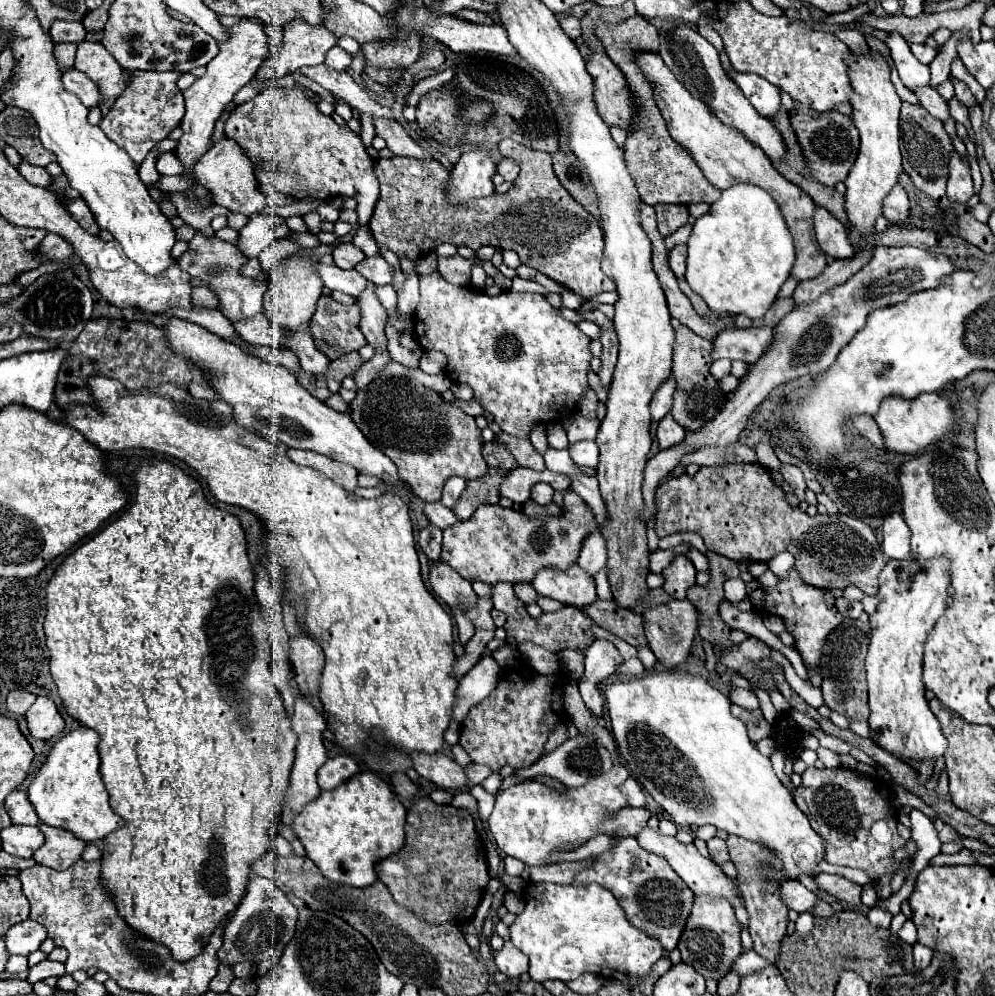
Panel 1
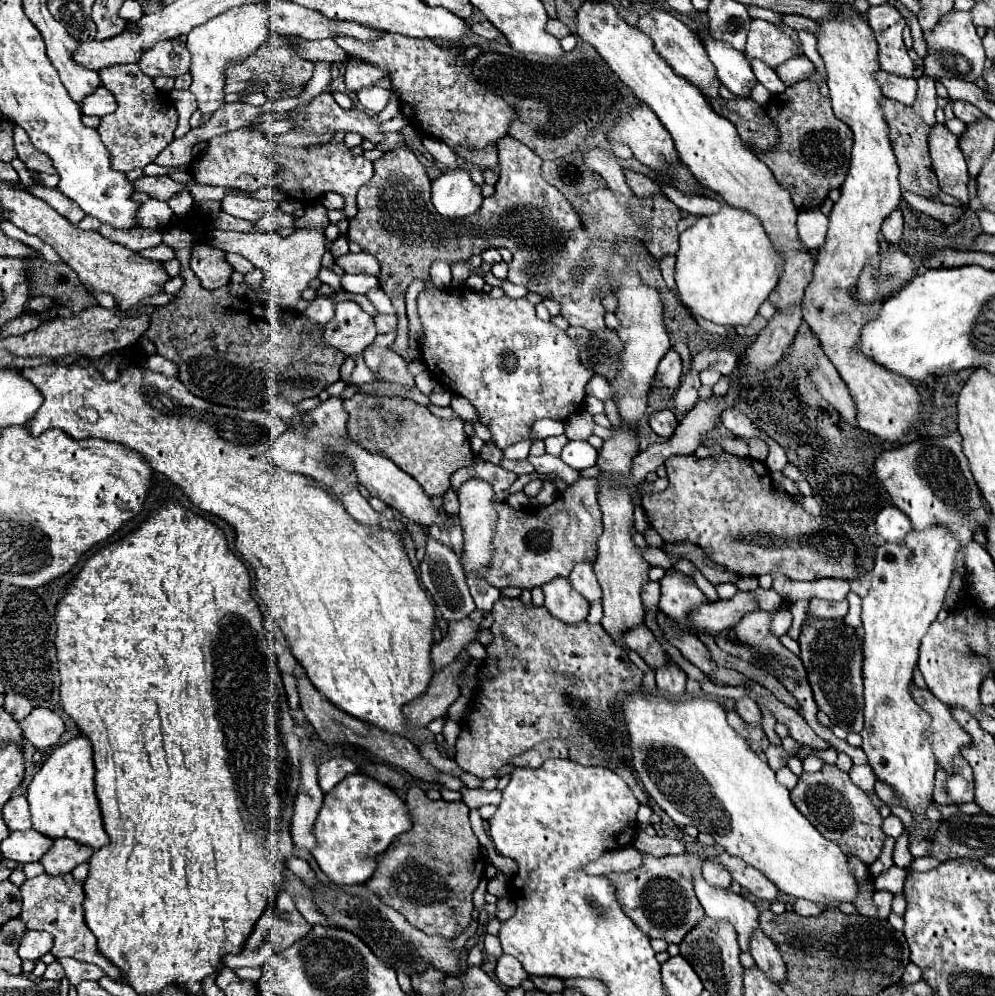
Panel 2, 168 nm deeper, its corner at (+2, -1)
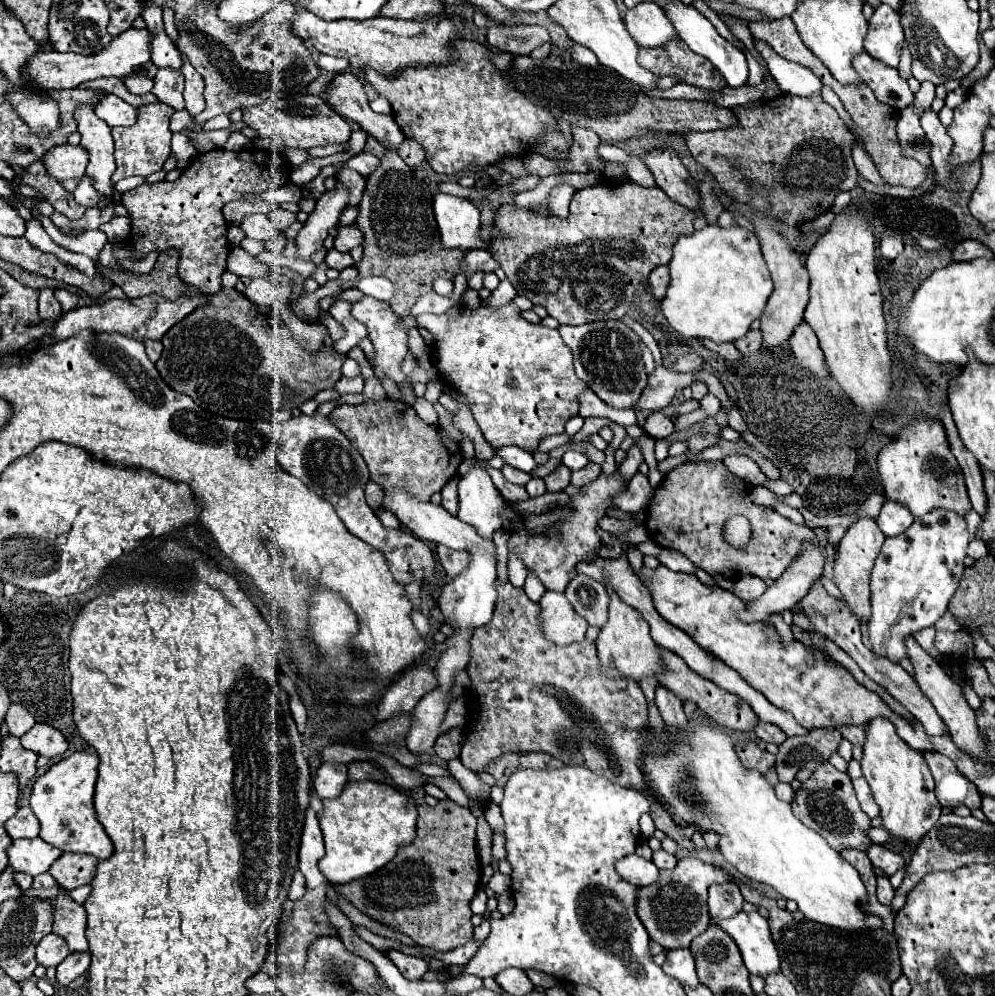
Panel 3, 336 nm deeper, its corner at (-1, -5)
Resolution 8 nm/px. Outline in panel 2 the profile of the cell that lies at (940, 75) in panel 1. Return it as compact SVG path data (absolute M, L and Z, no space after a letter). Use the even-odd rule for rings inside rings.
M923 75L917 79L919 83L919 93L917 93L917 103L913 105L913 109L917 111L917 115L921 115L921 119L929 125L935 125L935 111L937 111L937 91L935 91L935 79L931 79L929 75Z

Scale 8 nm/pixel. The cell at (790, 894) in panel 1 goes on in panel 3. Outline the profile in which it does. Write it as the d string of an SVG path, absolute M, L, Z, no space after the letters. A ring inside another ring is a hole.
M696 857L680 859L678 865L670 871L660 871L656 883L638 889L638 917L646 927L652 941L660 943L666 951L678 947L690 947L692 939L704 933L710 925L706 893L712 883L726 883L726 875Z

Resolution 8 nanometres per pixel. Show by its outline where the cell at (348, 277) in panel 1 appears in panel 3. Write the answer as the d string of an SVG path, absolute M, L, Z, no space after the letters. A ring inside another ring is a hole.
M364 277L358 283L358 289L364 295L372 295L380 301L390 301L396 295L396 285L390 279L384 279L384 277Z

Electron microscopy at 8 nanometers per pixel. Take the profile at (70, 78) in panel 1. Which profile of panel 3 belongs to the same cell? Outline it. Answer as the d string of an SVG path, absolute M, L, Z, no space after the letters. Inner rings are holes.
M108 95L108 99L96 107L96 115L106 121L108 127L130 127L136 123L136 109L116 95Z

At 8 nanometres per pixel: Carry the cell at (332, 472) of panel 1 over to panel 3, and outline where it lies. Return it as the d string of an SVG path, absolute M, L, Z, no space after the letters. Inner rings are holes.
M300 415L280 425L280 441L278 441L278 461L282 469L294 477L298 477L310 491L318 497L326 499L338 517L344 521L346 529L372 545L374 549L384 553L386 563L390 565L390 573L400 585L408 585L412 581L430 583L436 571L436 561L432 557L430 547L416 539L410 531L404 529L384 529L380 519L368 507L364 499L364 487L370 479L368 467L362 455L350 445L350 441L342 435L340 429L326 415Z

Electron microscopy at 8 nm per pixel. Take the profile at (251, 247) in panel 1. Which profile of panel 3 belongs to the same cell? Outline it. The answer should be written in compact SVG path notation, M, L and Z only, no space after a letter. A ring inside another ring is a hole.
M272 207L270 213L268 213L268 219L270 219L280 231L284 231L286 227L290 227L290 225L296 221L296 215L290 213L290 211L284 211L284 209L280 209L280 207Z

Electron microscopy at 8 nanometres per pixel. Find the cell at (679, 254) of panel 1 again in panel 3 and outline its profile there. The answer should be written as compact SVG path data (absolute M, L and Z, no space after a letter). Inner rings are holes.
M662 265L662 267L656 267L652 273L650 273L650 277L648 277L648 285L650 285L650 291L652 291L652 295L656 297L656 299L662 299L662 295L664 295L664 291L666 291L666 287L668 287L668 267L666 265Z

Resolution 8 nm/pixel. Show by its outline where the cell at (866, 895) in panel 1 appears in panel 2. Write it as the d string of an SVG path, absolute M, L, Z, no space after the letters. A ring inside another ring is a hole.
M893 865L891 869L881 873L874 879L874 889L877 890L889 890L893 894L903 893L904 882L907 876L905 869L898 868Z

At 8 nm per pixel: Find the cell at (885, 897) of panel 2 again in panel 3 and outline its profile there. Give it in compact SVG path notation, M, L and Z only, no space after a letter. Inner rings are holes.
M882 875L876 877L876 897L882 905L890 905L890 901L894 897L894 889L892 889L888 877L882 877Z

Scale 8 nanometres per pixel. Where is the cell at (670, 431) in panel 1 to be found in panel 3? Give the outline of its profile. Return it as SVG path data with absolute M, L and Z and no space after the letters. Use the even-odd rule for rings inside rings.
M650 413L644 423L644 431L654 439L664 439L674 433L674 421L664 413Z

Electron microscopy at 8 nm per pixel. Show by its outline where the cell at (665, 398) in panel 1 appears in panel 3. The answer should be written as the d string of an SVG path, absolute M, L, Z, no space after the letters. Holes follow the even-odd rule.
M686 353L682 357L678 357L676 361L676 371L694 371L694 369L700 369L702 367L702 357L696 355L696 353Z

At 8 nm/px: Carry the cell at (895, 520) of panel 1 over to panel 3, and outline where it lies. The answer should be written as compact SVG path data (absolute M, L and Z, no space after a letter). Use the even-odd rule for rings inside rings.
M886 501L880 515L876 517L876 523L880 527L880 531L886 535L886 537L892 537L892 535L898 535L900 531L904 531L906 527L910 527L914 521L912 513L908 511L908 507L904 507L902 503L896 503L896 501Z

